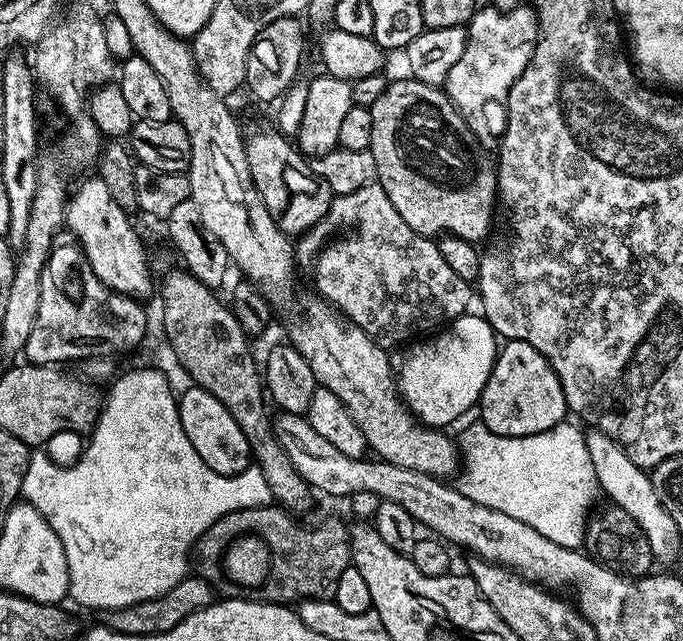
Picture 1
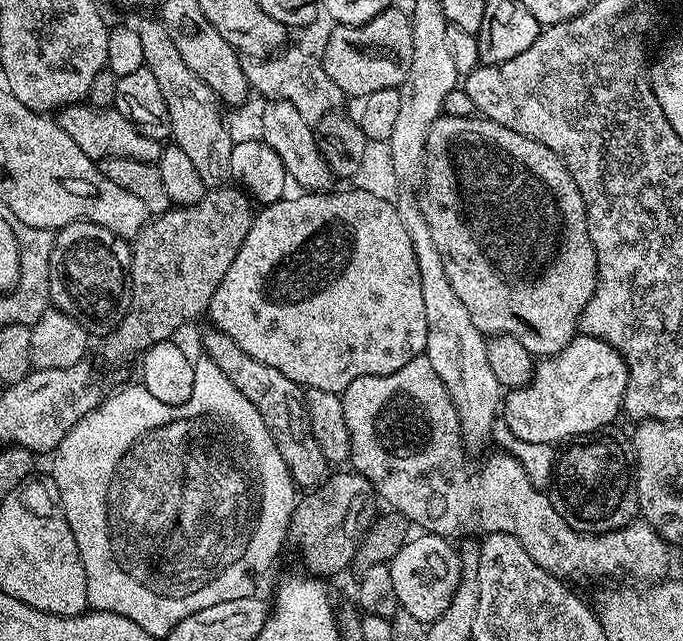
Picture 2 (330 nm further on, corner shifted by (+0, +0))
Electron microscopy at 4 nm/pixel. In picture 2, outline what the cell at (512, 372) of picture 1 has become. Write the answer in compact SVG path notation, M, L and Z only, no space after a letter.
M578 334L562 351L545 356L532 369L527 384L513 388L502 400L502 423L522 442L559 445L578 436L597 432L600 428L615 425L621 415L628 381L628 367L620 352L593 336Z

